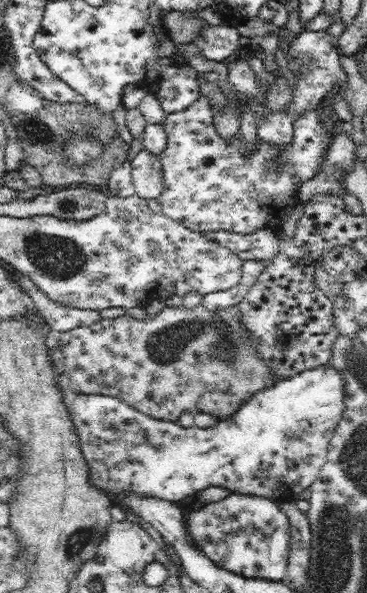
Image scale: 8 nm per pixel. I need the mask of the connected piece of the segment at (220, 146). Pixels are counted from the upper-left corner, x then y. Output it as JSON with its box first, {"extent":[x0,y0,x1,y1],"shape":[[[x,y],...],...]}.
{"extent":[158,95,332,235],"shape":[[[205,95],[189,105],[182,112],[167,114],[164,121],[167,134],[167,148],[158,157],[163,168],[163,192],[158,196],[159,204],[165,215],[195,232],[215,232],[218,230],[233,231],[236,234],[247,235],[253,230],[269,228],[273,233],[281,229],[283,218],[294,206],[299,203],[299,189],[312,180],[320,170],[323,155],[328,153],[332,144],[332,132],[328,132],[322,124],[322,104],[317,108],[301,114],[295,122],[293,142],[285,150],[270,146],[265,142],[249,153],[244,153],[244,143],[241,136],[233,136],[229,141],[217,134],[213,124],[215,112]]]}

